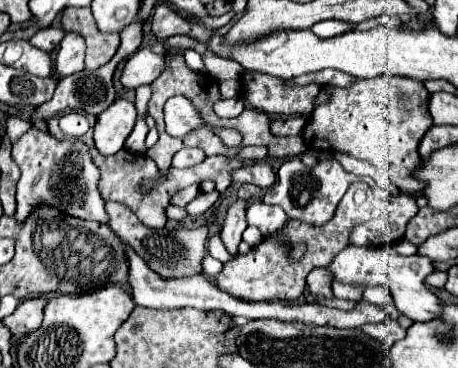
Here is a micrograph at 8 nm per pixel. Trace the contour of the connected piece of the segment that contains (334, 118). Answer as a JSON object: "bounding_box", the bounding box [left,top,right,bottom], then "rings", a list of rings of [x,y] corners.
{"bounding_box":[302,78,432,194],"rings":[[[372,78],[358,80],[348,88],[330,88],[330,102],[318,106],[312,112],[312,120],[306,122],[302,130],[304,144],[308,148],[344,152],[358,160],[370,162],[378,172],[386,174],[390,182],[408,194],[420,194],[422,186],[416,182],[408,170],[420,160],[416,146],[424,136],[424,130],[432,126],[428,114],[428,92],[422,82],[412,78]]]}

